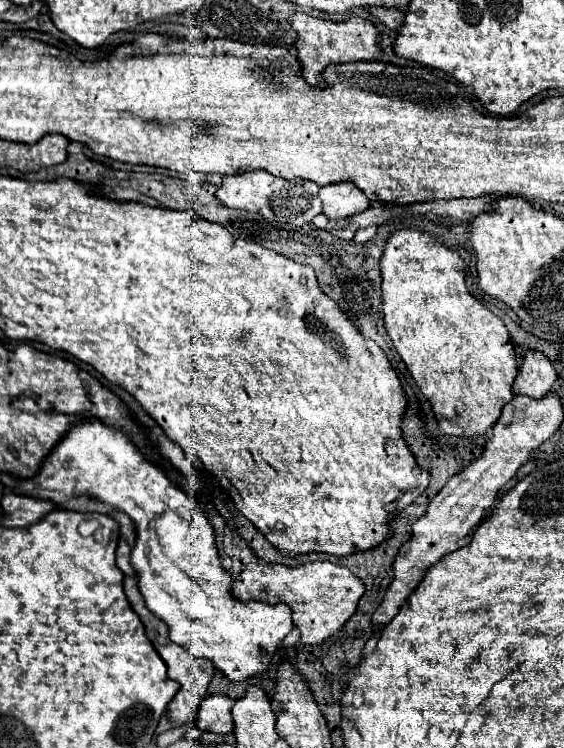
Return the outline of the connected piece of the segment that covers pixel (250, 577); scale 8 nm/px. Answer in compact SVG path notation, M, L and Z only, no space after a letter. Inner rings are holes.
M310 561L296 567L282 563L254 563L248 565L232 583L232 595L242 601L256 599L266 603L286 603L292 609L292 621L302 633L302 643L318 645L334 635L356 611L364 595L364 583L346 567L330 561Z

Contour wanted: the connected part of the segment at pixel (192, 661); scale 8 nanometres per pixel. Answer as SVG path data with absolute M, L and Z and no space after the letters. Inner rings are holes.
M124 577L124 593L126 593L128 601L132 603L132 609L136 609L138 617L142 619L142 623L144 623L144 627L146 627L148 639L152 641L152 645L156 647L156 651L160 653L160 657L162 657L164 663L168 665L168 677L180 683L180 691L174 695L174 699L172 699L170 705L168 705L168 717L174 721L174 725L190 725L190 723L194 721L194 717L196 717L196 711L198 711L200 701L202 701L204 695L206 695L208 683L210 683L210 679L212 679L212 675L214 675L214 665L212 665L212 661L208 661L208 659L192 657L192 653L188 653L188 649L182 649L180 645L176 645L174 641L168 639L166 625L148 611L148 607L144 605L144 597L142 597L142 593L138 591L138 585L136 585L136 579L134 579L134 577Z

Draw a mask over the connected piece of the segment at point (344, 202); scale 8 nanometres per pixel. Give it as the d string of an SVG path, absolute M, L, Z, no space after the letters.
M344 181L340 185L322 187L318 197L322 199L324 215L334 221L350 219L352 215L370 207L368 197L364 197L364 193L360 193L360 189L348 181Z

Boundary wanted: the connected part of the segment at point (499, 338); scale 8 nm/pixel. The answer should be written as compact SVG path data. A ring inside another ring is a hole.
M396 231L386 243L380 267L386 331L438 417L438 429L459 437L485 434L498 421L502 407L514 399L512 381L516 379L518 363L512 341L508 341L506 325L468 293L464 283L464 261L460 255L448 251L446 245L422 231Z

